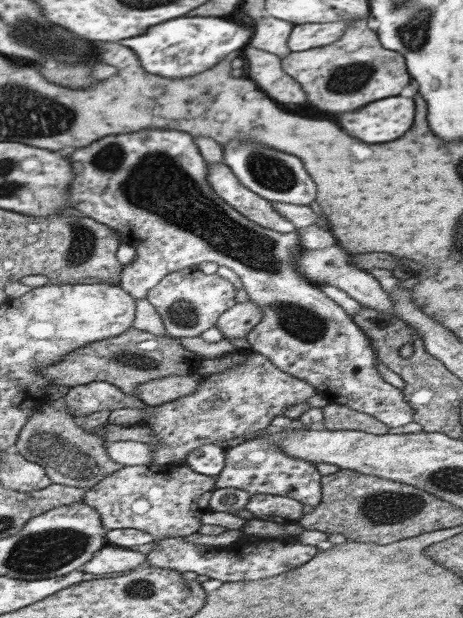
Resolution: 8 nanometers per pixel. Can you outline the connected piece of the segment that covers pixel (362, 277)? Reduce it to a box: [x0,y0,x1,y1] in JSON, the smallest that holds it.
[295,244,398,318]

